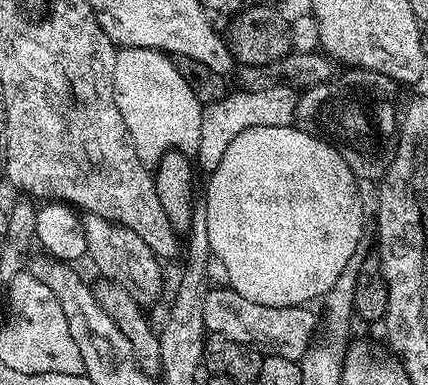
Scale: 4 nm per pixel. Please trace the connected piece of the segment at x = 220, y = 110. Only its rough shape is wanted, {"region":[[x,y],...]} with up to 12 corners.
{"region":[[238,90],[202,109],[196,162],[219,166],[250,127],[293,123],[297,99]]}

